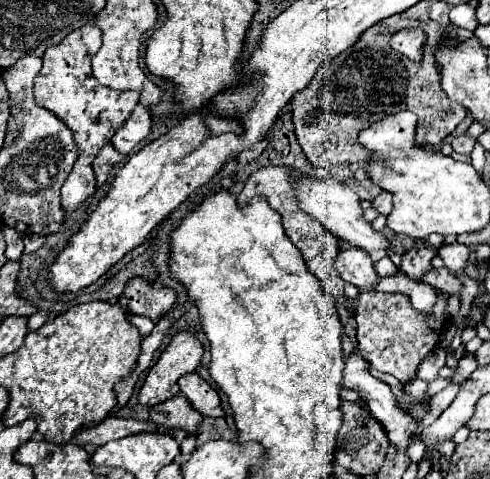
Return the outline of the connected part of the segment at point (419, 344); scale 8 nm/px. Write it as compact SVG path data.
M363 291L347 303L351 317L357 323L357 349L363 353L365 361L377 371L395 375L399 381L413 377L415 367L435 349L443 327L447 323L445 315L445 297L439 295L439 301L431 317L413 309L407 295L401 293L379 293Z

